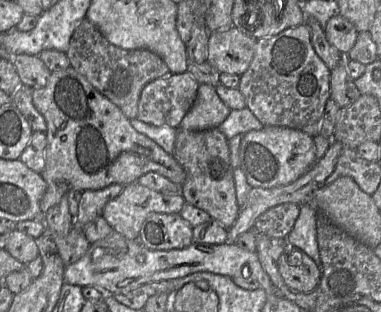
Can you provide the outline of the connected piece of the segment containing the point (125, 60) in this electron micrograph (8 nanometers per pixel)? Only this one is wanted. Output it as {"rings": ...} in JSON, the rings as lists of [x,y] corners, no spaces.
{"rings":[[[87,18],[81,21],[72,34],[66,55],[70,66],[130,120],[137,117],[140,94],[145,85],[172,74],[162,58],[147,49],[125,50],[109,43]]]}

